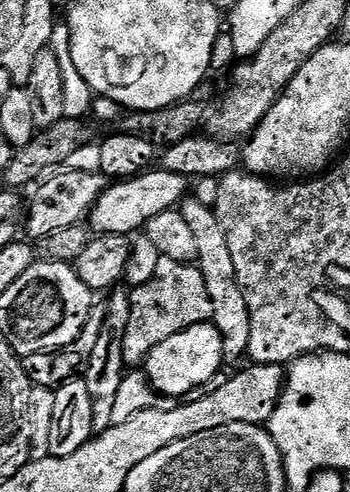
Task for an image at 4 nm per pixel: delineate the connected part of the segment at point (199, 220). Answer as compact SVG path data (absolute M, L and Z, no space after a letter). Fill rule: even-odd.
M187 197L179 205L190 230L193 232L197 244L197 266L203 273L207 283L207 293L216 308L212 322L221 333L221 339L226 345L228 354L241 354L250 339L250 311L245 309L245 298L242 289L238 285L238 275L235 273L235 265L231 258L231 249L227 246L227 237L223 233L221 222L218 221L216 212L201 201ZM221 305L237 305L238 309L221 309Z

